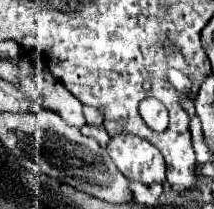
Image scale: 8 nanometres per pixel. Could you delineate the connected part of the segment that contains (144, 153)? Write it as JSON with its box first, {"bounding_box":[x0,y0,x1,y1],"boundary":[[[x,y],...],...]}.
{"bounding_box":[106,132,166,186],"boundary":[[[120,132],[108,142],[106,151],[116,168],[128,180],[138,180],[146,186],[150,186],[152,182],[166,182],[166,166],[162,154],[144,138],[131,135],[133,134]]]}

